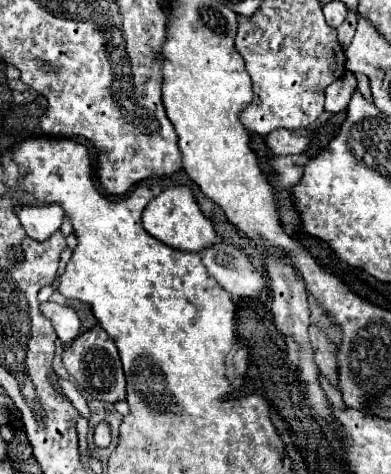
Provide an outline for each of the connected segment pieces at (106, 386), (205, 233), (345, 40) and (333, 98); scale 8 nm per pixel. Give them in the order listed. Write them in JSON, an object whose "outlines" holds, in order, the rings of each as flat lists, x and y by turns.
{"outlines":[[[100,326,82,332,68,348,64,348,62,364,68,370,68,374,76,380,76,384,92,398,106,402,118,402,126,398,126,378,122,372,122,362,116,344]],[[172,186,166,188,160,196,156,196,142,214,142,224,148,234,158,238,170,248,184,250,184,252,202,252,216,244,216,230,208,218,204,218,202,210,198,208,192,192,188,186]],[[348,12,348,18,342,26,336,28,338,30,338,40,342,44,342,48,348,48,352,38,354,38,354,30,356,30,356,16,352,12]],[[346,72,340,80,330,84,326,88,326,104,324,108,332,114,338,114,348,108,348,100,352,98,352,92,356,90,356,76,352,72]]]}

